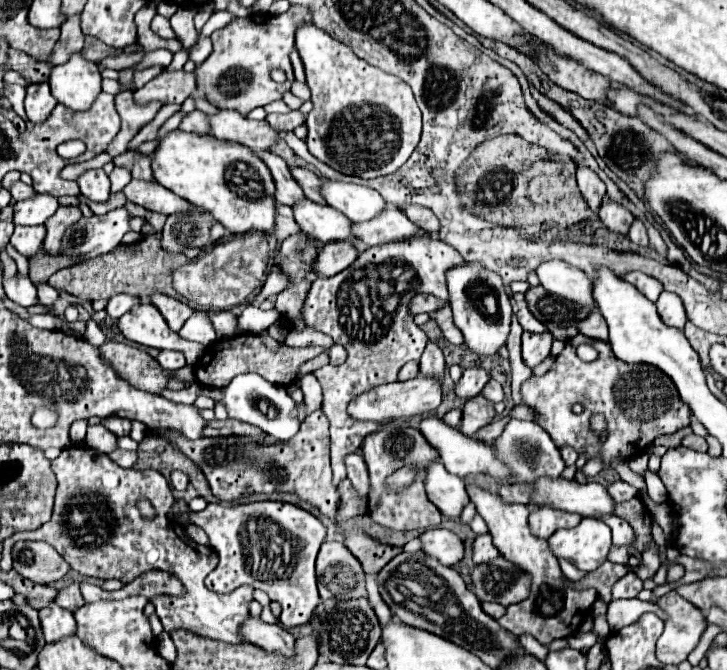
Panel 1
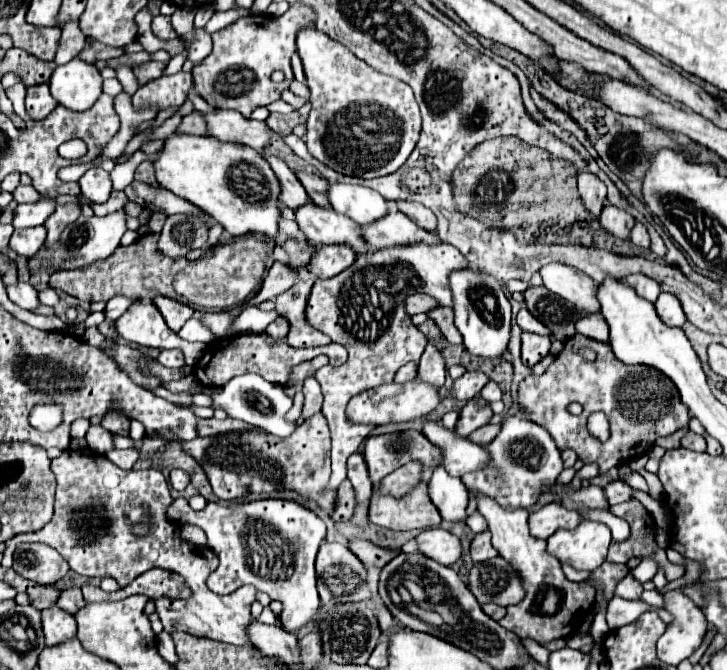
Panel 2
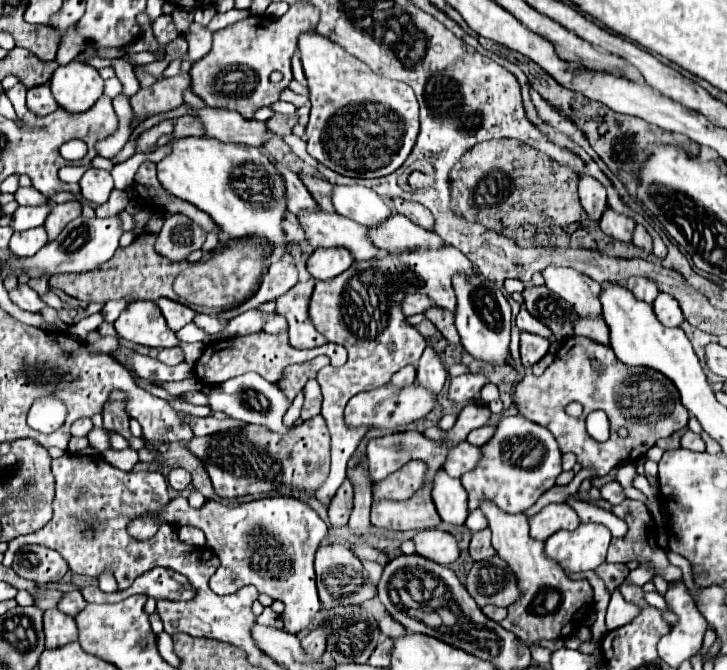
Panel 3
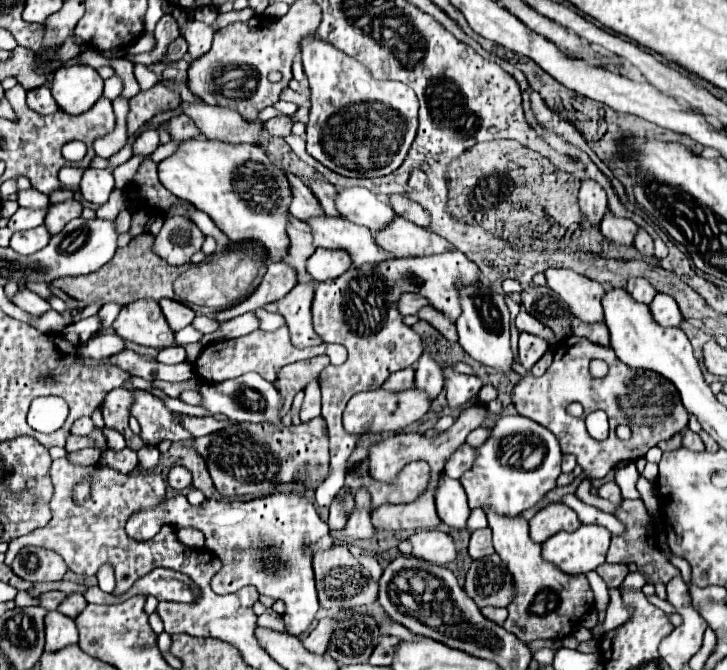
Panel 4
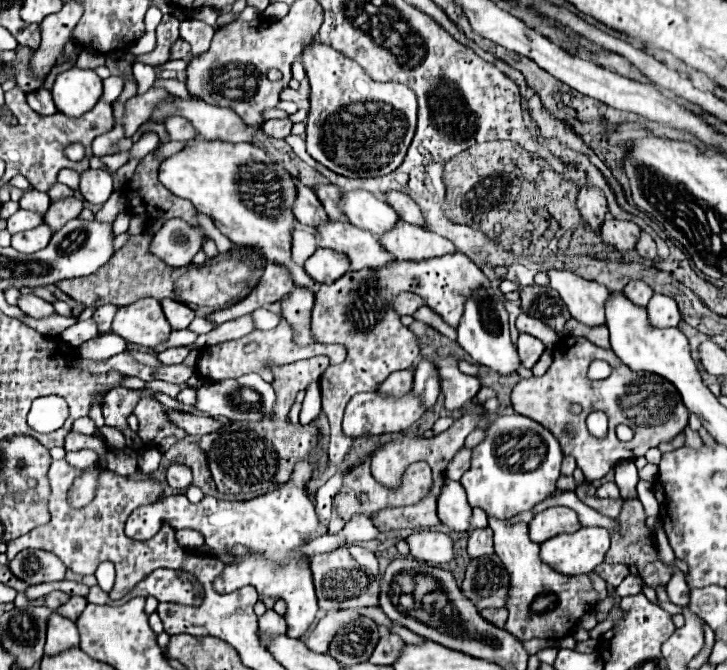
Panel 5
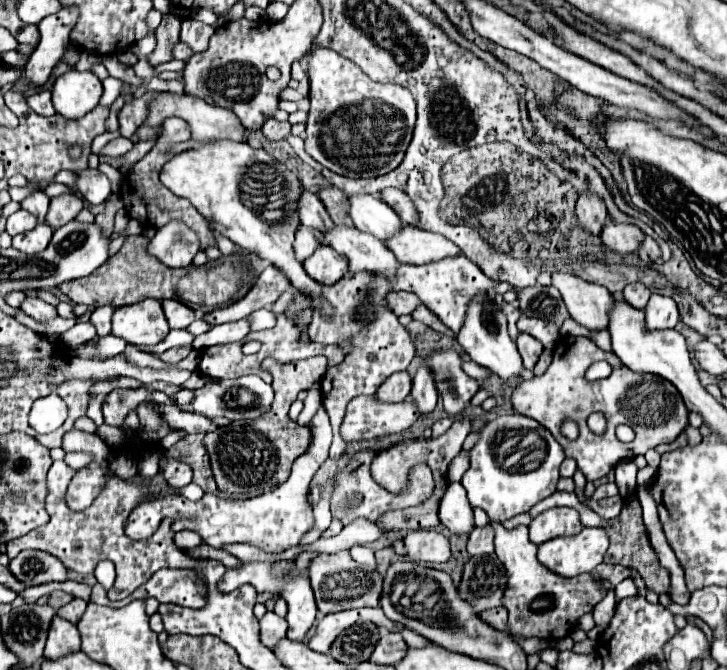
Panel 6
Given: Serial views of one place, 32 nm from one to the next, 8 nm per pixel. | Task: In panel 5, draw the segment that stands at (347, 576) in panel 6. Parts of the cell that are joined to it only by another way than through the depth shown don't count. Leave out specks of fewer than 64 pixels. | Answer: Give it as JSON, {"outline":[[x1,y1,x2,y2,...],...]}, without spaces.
{"outline":[[336,548,332,552,316,554,310,558,310,568,314,576,314,588,318,596,318,606,322,610,342,610,342,608,360,608,378,604,380,580,372,578,348,552,348,548]]}

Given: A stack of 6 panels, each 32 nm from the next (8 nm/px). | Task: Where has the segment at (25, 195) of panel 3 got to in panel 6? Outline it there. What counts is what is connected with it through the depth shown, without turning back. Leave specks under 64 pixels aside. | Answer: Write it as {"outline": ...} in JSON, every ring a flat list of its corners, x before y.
{"outline":[[32,192,30,196,26,196,22,202,22,208,28,212,34,212,40,220,40,224,46,224,46,212,48,212,48,204,50,198,44,192]]}

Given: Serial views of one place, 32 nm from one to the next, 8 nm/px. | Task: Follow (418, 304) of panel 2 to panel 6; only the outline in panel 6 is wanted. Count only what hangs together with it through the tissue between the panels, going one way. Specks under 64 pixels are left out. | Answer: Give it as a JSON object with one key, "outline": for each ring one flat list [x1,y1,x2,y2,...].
{"outline":[[394,292,394,294,388,296,388,308,390,308,396,316,412,314,418,304,422,304,422,302,420,302,420,298,414,296,412,292]]}

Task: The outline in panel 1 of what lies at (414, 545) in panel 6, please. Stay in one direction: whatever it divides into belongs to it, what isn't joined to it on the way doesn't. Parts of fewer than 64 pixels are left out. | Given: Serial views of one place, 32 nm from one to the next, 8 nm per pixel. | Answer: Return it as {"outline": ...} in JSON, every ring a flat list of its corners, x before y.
{"outline":[[444,528,428,530,420,536,422,550,434,558,438,558,444,566,454,566,464,558,464,544,462,540]]}

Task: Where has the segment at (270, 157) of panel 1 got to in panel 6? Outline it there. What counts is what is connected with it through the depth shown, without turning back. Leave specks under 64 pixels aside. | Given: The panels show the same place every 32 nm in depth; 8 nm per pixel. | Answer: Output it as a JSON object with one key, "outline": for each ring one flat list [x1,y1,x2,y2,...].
{"outline":[[302,188,300,200,296,202,296,214,302,226,310,226,314,230,328,230,330,226,334,226,324,204,318,200,316,194,308,192,306,188]]}

